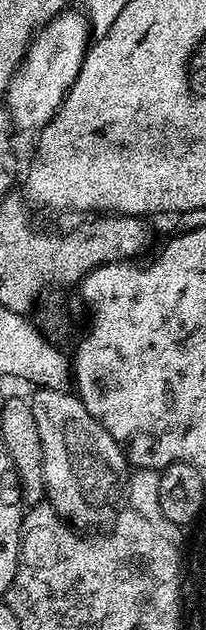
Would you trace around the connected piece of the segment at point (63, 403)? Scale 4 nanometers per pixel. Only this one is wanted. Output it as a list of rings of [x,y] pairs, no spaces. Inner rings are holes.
[[[39,388],[33,394],[32,415],[40,429],[40,446],[44,446],[45,499],[71,528],[105,529],[115,519],[124,500],[128,461],[122,447],[88,414],[84,402],[73,391]]]

